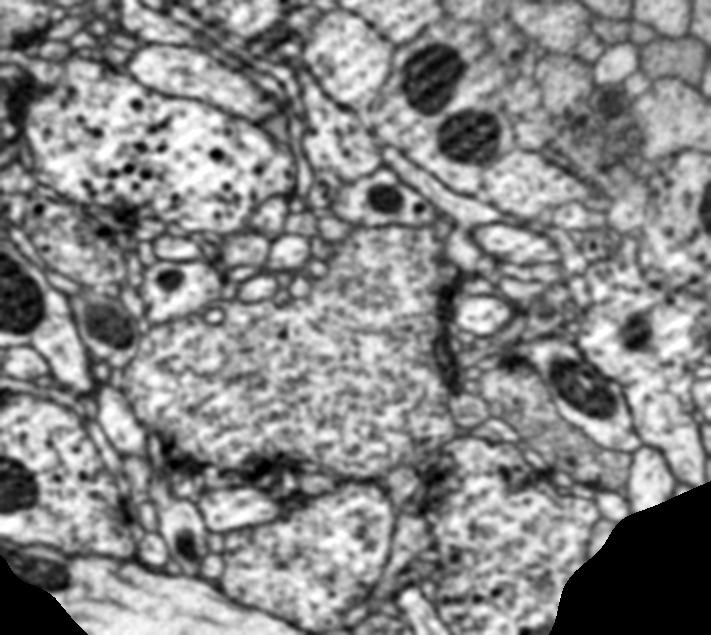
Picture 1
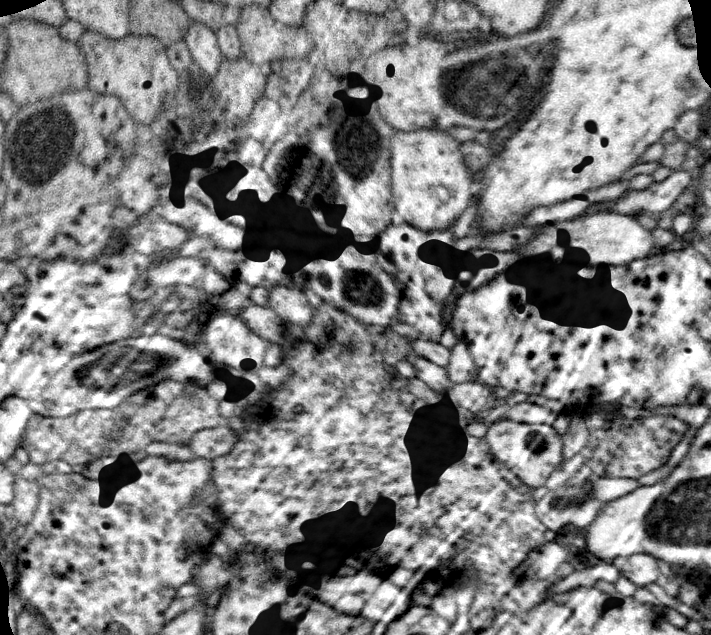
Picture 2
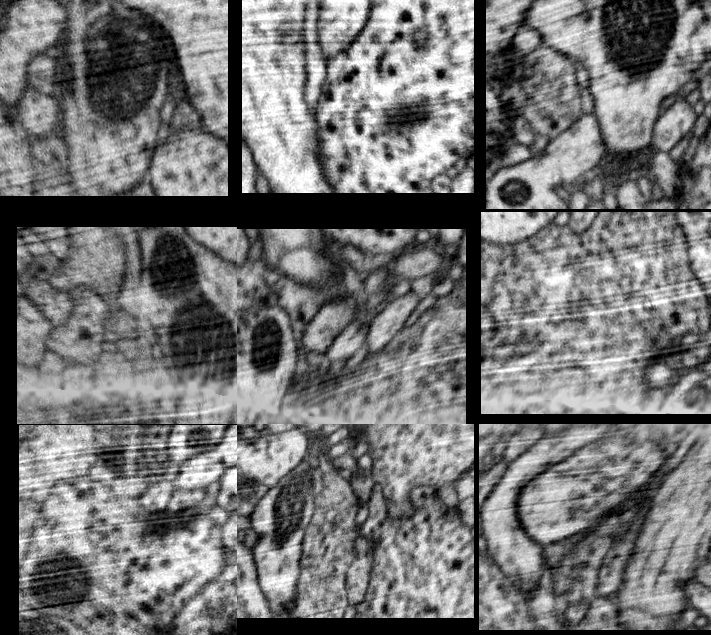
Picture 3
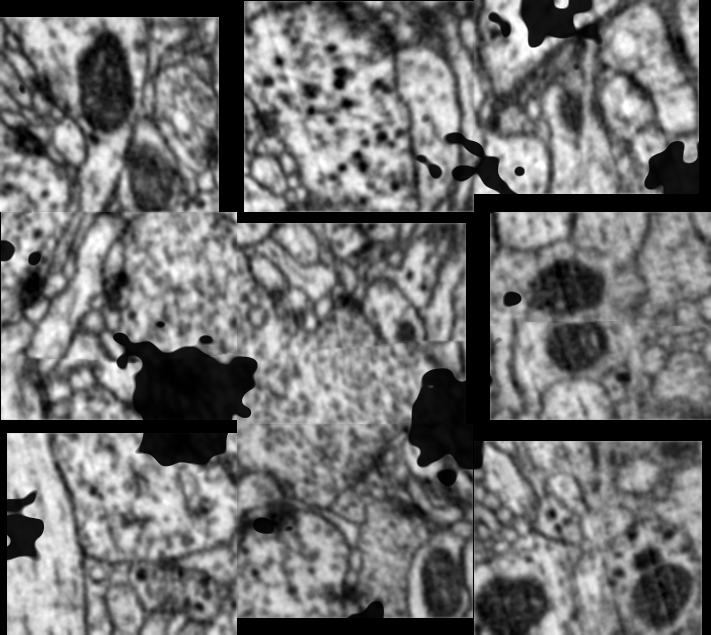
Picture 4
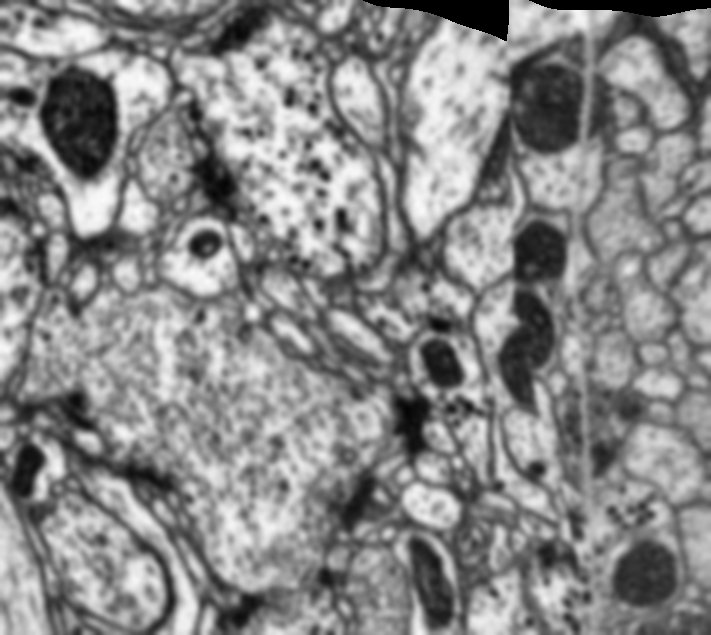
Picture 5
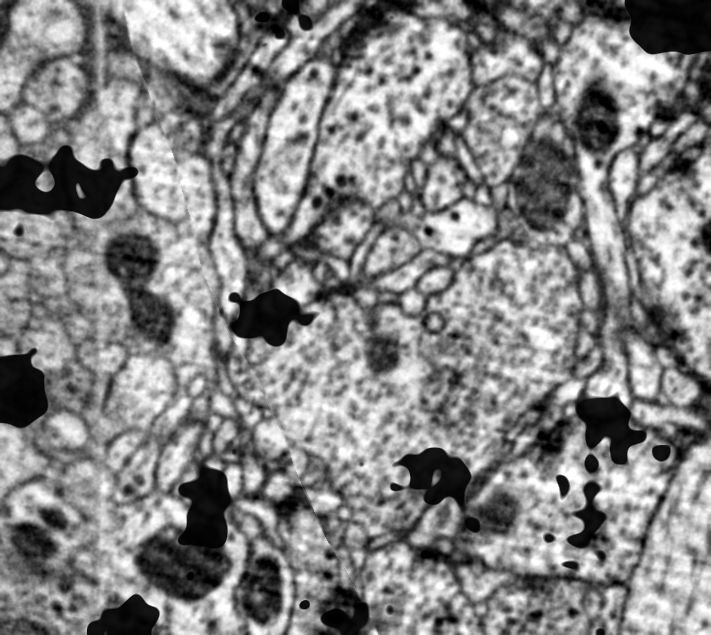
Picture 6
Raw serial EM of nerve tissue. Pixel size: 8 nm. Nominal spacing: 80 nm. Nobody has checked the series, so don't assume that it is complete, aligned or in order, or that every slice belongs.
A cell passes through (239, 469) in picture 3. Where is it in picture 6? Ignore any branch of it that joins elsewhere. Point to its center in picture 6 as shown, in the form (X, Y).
(273, 436)

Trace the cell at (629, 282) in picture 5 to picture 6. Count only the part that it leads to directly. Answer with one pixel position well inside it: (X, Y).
(2, 310)

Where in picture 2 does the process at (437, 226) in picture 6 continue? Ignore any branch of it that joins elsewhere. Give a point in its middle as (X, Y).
(530, 451)

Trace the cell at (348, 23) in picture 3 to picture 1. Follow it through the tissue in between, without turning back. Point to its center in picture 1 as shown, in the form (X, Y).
(174, 70)

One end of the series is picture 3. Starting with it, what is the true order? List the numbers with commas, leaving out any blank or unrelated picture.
3, 5, 2, 1, 4, 6

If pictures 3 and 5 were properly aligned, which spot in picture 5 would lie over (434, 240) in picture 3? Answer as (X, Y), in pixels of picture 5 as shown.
(260, 266)

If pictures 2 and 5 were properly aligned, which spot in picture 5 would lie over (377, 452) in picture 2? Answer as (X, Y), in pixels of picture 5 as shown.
(266, 412)

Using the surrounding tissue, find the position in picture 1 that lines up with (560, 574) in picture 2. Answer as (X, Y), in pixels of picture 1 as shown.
(87, 409)

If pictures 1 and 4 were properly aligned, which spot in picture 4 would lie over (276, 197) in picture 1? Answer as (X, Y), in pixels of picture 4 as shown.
(350, 237)

